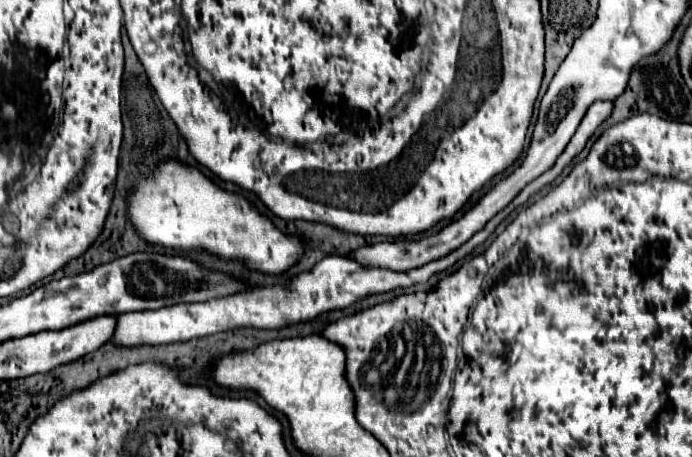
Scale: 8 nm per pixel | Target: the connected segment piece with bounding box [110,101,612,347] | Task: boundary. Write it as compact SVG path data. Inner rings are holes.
M594 101L580 127L576 129L576 133L572 135L570 143L566 145L566 149L562 151L562 155L556 159L556 163L552 165L552 169L548 169L546 173L542 173L540 177L536 177L534 181L530 181L512 201L508 207L504 207L498 215L494 215L486 227L478 233L474 233L474 237L464 243L462 247L450 251L448 255L444 255L442 259L430 261L422 267L410 269L410 271L390 271L384 267L366 267L362 263L358 263L356 259L352 259L350 255L332 255L332 257L324 257L318 265L314 265L314 269L310 273L300 273L298 277L292 279L290 285L282 287L282 285L272 285L272 287L264 287L264 289L254 289L254 291L244 291L244 293L236 293L236 295L228 295L228 297L216 297L204 303L178 303L178 305L170 305L170 307L162 307L156 311L136 311L136 313L120 313L116 315L116 327L114 327L114 335L112 335L112 343L116 347L136 347L136 345L164 345L164 343L178 343L178 341L190 341L194 337L204 337L204 335L212 335L218 331L228 331L228 329L236 329L236 327L258 327L258 329L278 329L284 327L288 323L298 323L298 321L308 321L316 315L320 315L322 311L330 311L330 309L344 309L352 303L356 303L358 299L366 297L368 293L384 293L384 291L392 291L396 287L410 287L414 283L424 283L428 281L434 273L448 269L450 265L454 265L458 259L462 259L464 255L468 255L474 247L478 247L480 243L484 243L492 231L496 229L496 225L510 213L514 211L518 205L526 203L530 199L530 195L534 195L536 191L540 191L544 185L552 183L562 169L574 159L574 155L578 155L586 141L590 139L590 135L594 133L594 129L610 115L612 111L612 101Z

